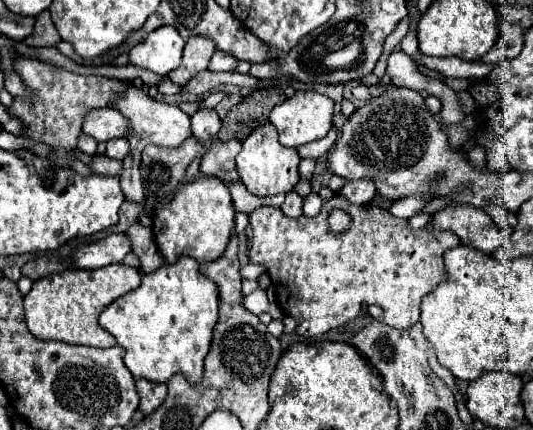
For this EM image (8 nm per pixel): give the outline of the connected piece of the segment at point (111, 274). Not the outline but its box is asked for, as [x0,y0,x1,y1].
[25,265,141,347]

